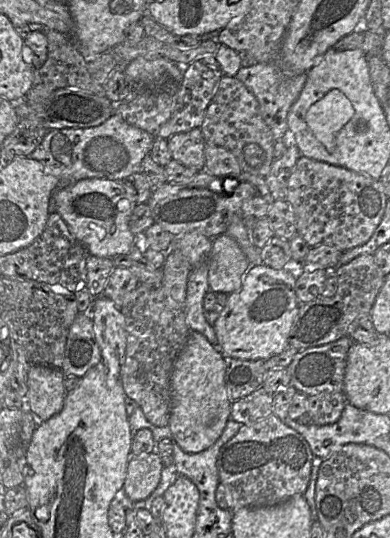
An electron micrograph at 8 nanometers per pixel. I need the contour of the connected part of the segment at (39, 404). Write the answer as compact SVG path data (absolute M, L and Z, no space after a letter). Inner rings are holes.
M31 364L27 378L26 409L41 421L58 414L66 396L64 378L61 369Z

